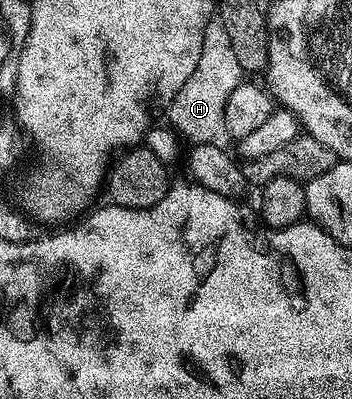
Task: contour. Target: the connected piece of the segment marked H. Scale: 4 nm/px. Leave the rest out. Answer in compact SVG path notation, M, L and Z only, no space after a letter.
M213 18L205 26L205 38L201 46L201 58L197 58L197 70L185 78L185 86L177 90L166 109L171 124L192 145L204 144L227 148L232 143L229 130L225 126L225 106L229 94L244 79L245 73L237 54L233 54L233 42L229 42L229 33L218 18Z

